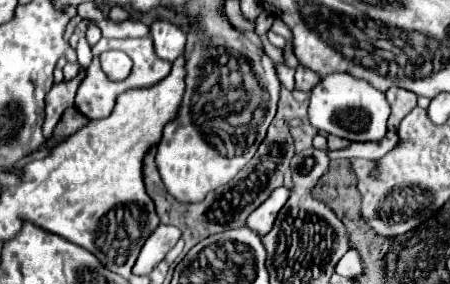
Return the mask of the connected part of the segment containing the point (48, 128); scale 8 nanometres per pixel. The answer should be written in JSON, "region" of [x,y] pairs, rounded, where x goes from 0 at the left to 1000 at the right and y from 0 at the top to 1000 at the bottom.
{"region":[[[167,271],[167,278],[153,285],[153,292],[140,285],[140,292],[131,292],[131,299],[118,299],[113,320],[104,327],[104,349],[100,349],[100,363],[104,363],[100,398],[104,398],[104,412],[100,412],[100,433],[96,433],[96,475],[100,475],[104,489],[118,482],[122,440],[127,440],[127,426],[136,419],[140,391],[144,391],[153,370],[162,370],[167,320],[171,320],[176,292],[180,292],[180,278]]]}

